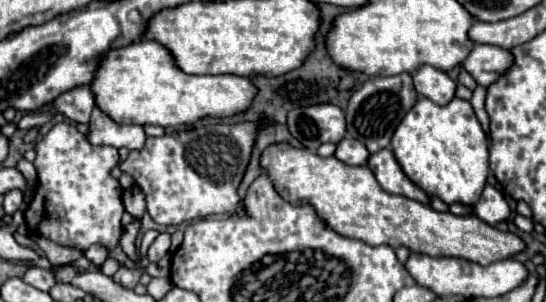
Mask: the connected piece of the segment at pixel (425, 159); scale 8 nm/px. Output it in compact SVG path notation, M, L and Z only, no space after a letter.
M418 97L416 105L408 111L408 115L402 119L400 127L396 127L396 131L394 131L392 151L394 151L394 157L400 163L402 171L406 173L406 177L412 183L416 183L422 191L426 191L428 195L438 197L448 205L452 205L452 203L476 205L478 203L482 189L486 185L486 177L488 177L488 139L468 101L456 97L448 105L440 107L426 97Z

